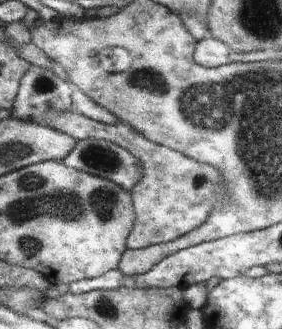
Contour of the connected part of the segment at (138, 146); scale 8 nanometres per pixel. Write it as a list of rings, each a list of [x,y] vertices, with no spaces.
[[[73,111],[64,113],[64,119],[53,129],[69,134],[77,142],[95,138],[116,143],[140,161],[142,177],[131,191],[135,219],[131,233],[126,239],[126,247],[129,249],[141,250],[157,243],[161,244],[161,241],[173,241],[198,228],[215,207],[215,189],[219,189],[219,173],[215,173],[211,165],[197,163],[173,149],[157,145],[157,142],[147,139],[127,123],[104,124]]]

